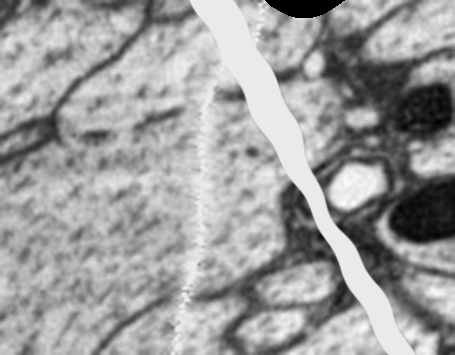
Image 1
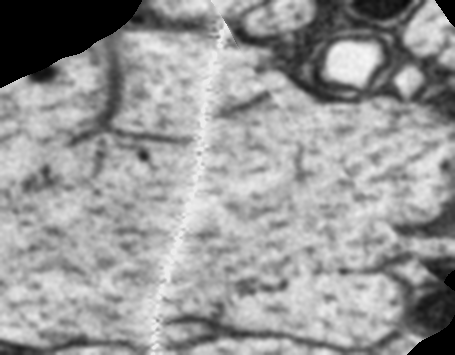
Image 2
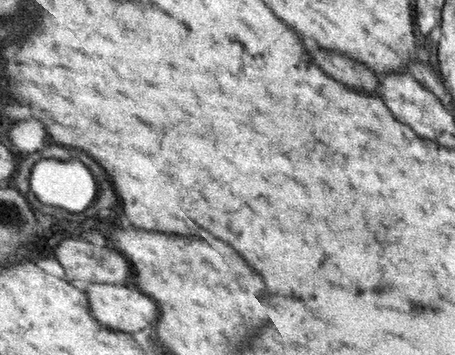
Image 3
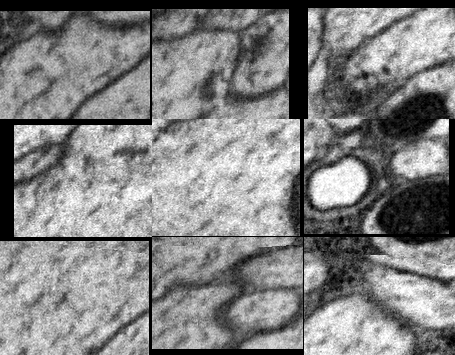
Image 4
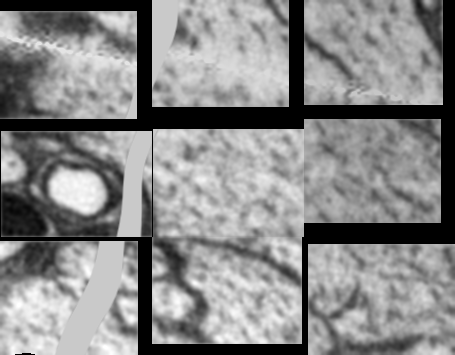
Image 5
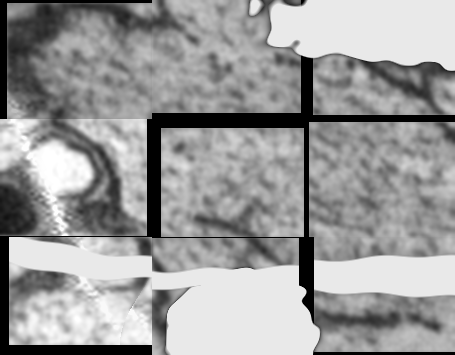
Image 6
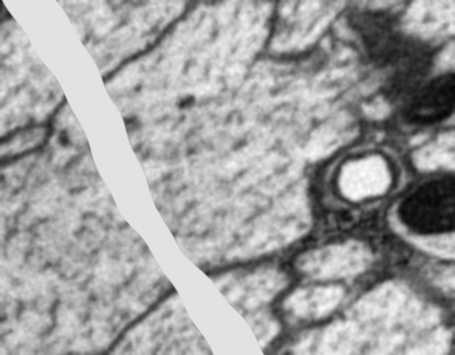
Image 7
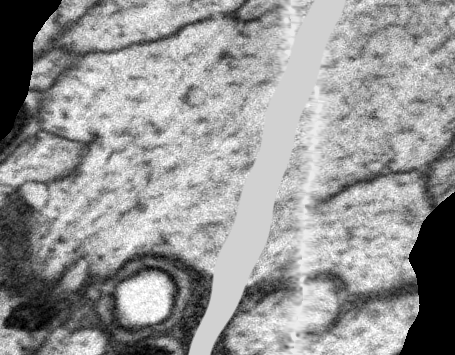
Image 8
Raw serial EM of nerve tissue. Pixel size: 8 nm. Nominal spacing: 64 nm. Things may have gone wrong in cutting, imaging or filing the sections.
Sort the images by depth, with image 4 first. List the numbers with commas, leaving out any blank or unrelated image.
4, 1, 7, 8, 5, 6, 2, 3

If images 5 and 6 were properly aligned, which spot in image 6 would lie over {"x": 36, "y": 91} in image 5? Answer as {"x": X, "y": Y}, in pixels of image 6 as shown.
{"x": 53, "y": 73}

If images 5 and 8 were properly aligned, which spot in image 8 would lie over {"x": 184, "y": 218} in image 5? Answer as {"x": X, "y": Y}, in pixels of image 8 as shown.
{"x": 194, "y": 244}

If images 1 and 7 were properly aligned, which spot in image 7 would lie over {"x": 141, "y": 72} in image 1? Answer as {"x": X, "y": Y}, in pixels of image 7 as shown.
{"x": 175, "y": 61}

